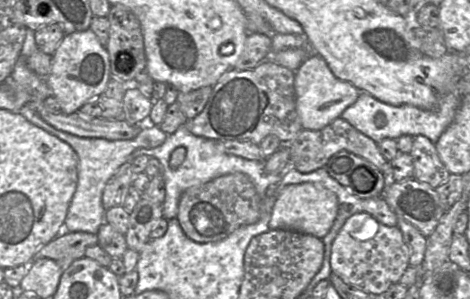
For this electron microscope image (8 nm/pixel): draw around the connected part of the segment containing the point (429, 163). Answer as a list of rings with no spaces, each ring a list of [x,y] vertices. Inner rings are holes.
[[[416,136],[410,154],[414,165],[413,177],[418,181],[435,189],[450,176],[450,172],[439,157],[435,143],[427,137]]]

